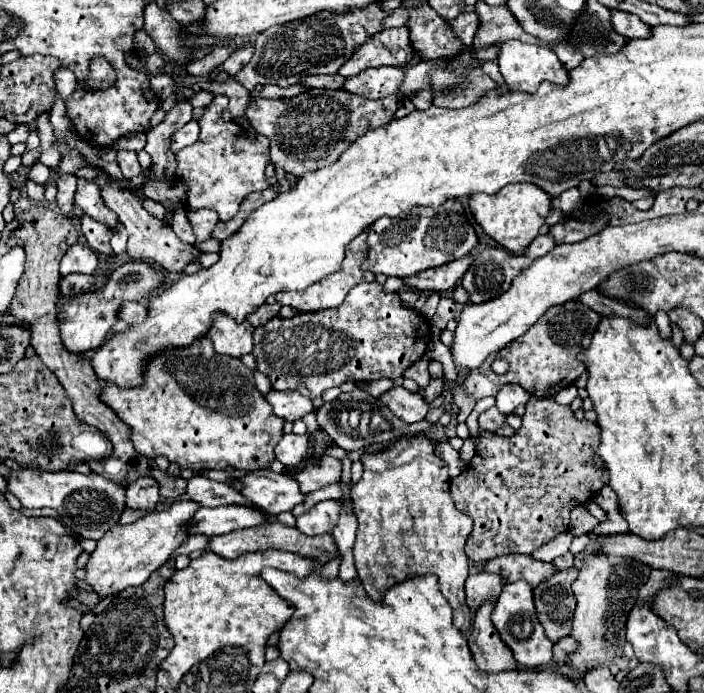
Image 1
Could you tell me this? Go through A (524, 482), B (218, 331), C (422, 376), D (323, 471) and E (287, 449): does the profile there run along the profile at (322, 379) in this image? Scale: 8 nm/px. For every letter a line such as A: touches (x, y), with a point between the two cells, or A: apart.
A: apart
B: touches (252, 340)
C: touches (410, 365)
D: apart
E: apart

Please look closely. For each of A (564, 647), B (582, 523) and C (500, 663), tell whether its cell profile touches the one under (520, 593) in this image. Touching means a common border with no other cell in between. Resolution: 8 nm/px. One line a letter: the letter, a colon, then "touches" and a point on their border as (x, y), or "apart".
A: touches (552, 652)
B: apart
C: touches (502, 639)

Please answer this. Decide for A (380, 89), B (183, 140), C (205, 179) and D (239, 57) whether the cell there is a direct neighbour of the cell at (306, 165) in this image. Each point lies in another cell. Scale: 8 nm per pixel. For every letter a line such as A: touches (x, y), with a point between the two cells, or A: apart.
A: touches (369, 97)
B: apart
C: touches (268, 146)
D: apart

